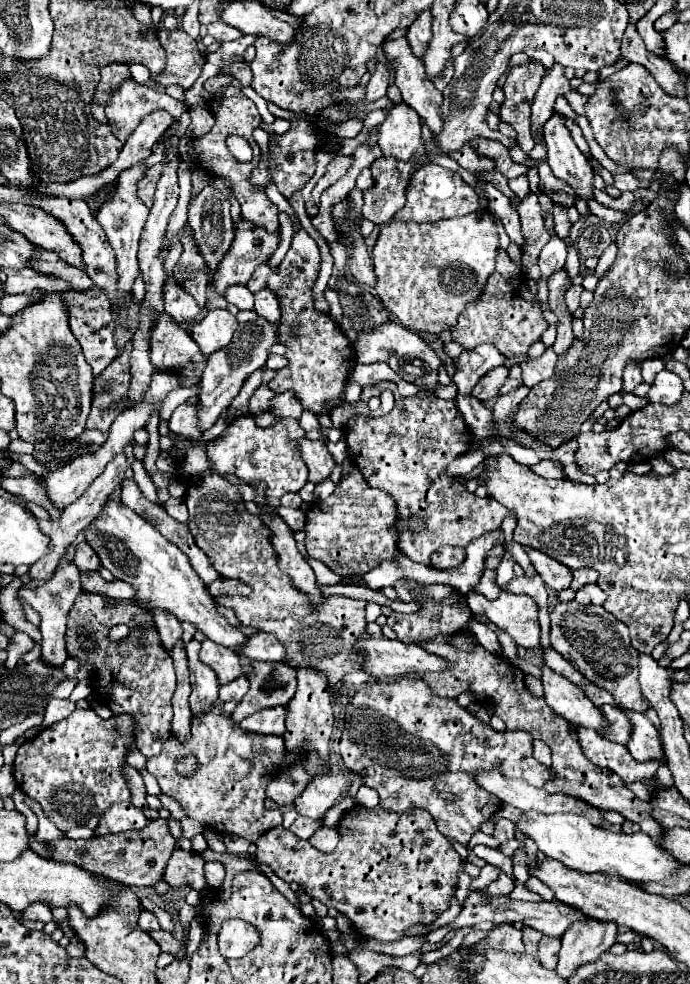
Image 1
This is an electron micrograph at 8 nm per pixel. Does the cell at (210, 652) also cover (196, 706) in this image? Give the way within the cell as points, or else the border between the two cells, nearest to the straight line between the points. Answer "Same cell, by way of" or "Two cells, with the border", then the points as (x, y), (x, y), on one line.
Two cells, with the border (201, 643), (201, 661), (205, 663), (205, 665), (208, 665), (216, 673), (217, 679), (219, 680), (220, 684)

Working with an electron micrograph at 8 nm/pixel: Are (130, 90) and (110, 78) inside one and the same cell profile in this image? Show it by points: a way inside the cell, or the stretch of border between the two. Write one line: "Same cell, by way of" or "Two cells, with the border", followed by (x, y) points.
Two cells, with the border (108, 124), (105, 113), (107, 101), (111, 98), (113, 89), (119, 87), (123, 81), (131, 78)

